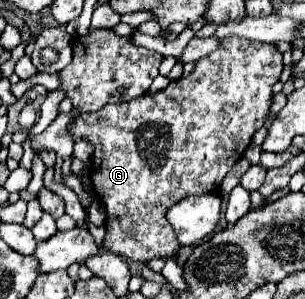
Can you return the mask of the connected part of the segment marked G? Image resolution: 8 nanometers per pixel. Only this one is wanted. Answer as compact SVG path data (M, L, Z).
M223 39L223 47L197 61L193 75L171 81L157 93L145 93L135 101L107 105L95 113L81 113L69 123L73 139L87 139L95 151L91 159L91 183L97 197L103 197L107 211L105 247L133 261L175 255L179 243L165 213L179 199L189 195L217 193L225 173L239 161L251 143L251 135L267 121L271 107L271 85L283 71L281 51L273 43Z

